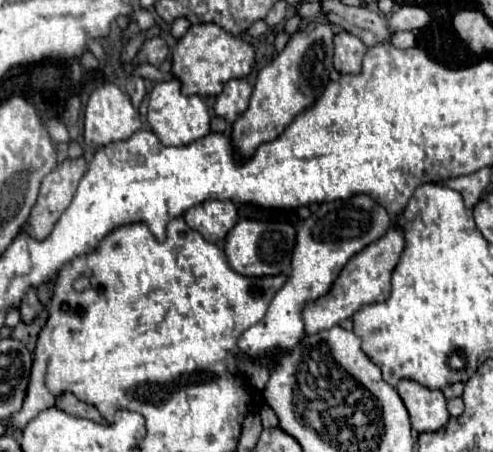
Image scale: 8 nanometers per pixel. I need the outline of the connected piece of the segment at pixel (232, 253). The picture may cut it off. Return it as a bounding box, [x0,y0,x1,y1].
[225,219,297,277]

